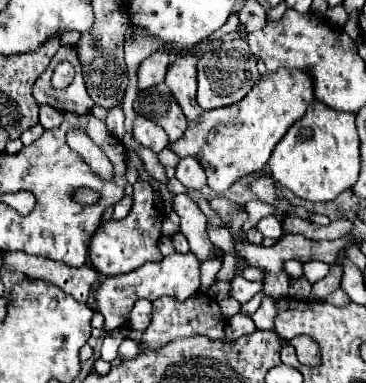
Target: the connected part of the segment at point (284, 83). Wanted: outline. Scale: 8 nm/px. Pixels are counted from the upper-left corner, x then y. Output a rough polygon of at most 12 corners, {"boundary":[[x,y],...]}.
{"boundary":[[267,72],[169,144],[223,194],[305,114],[307,72]]}

